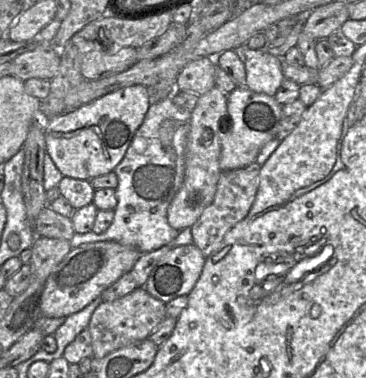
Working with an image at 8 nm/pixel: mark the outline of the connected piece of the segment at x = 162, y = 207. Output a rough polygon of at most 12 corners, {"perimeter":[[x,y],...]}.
{"perimeter":[[151,104],[114,169],[101,234],[145,254],[173,242],[168,208],[185,179],[191,111]]}

